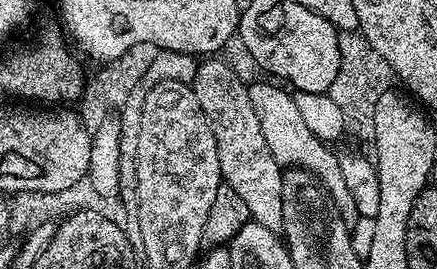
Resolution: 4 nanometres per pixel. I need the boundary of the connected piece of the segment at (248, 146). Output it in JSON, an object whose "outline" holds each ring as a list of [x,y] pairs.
{"outline":[[[206,58],[197,65],[192,87],[200,102],[200,110],[210,121],[210,129],[216,138],[216,154],[220,158],[220,170],[223,181],[229,185],[240,198],[244,198],[250,211],[250,219],[260,226],[278,230],[282,227],[282,181],[284,169],[272,158],[272,150],[268,150],[268,142],[264,142],[264,130],[260,126],[260,118],[256,118],[256,109],[252,107],[252,98],[247,81],[242,81],[222,58]]]}

